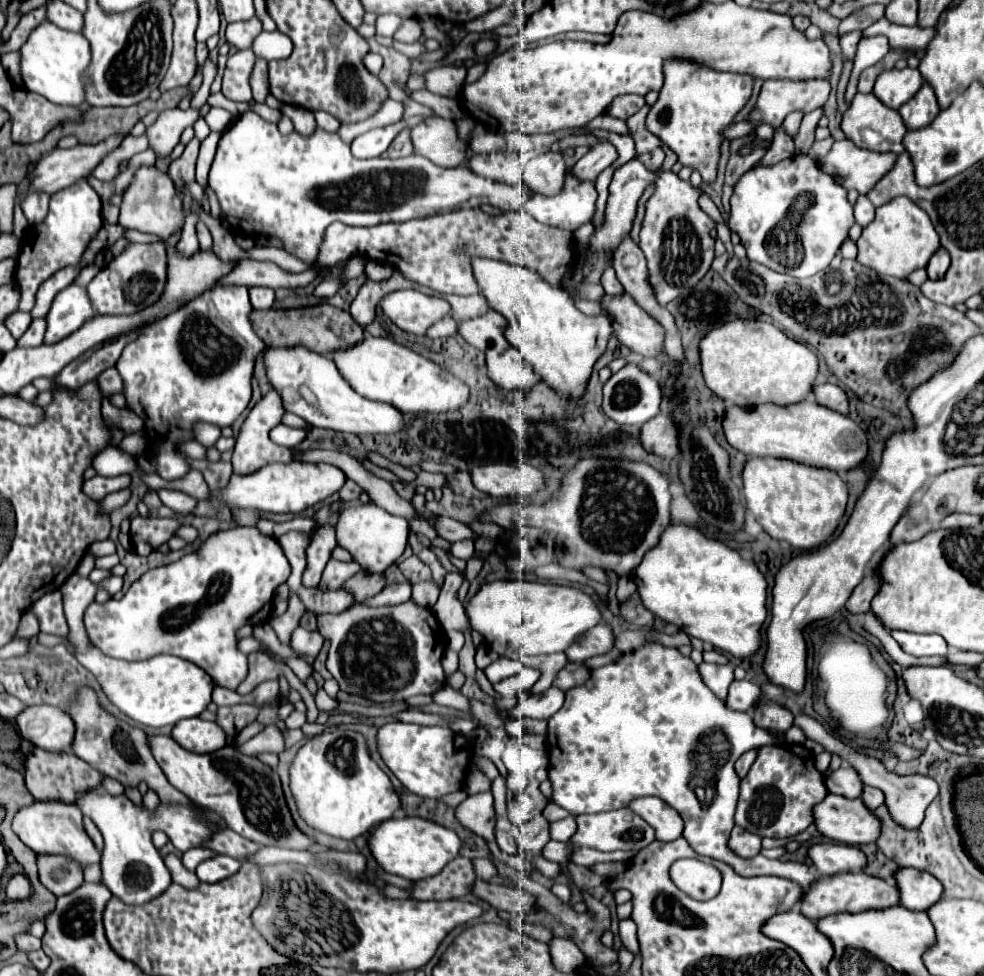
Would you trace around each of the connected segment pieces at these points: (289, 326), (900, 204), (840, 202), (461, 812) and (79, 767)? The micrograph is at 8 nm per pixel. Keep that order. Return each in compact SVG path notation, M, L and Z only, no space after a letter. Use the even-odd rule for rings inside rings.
M321 303L315 307L305 307L305 309L289 309L289 311L253 311L251 323L257 331L257 335L265 341L269 347L305 347L309 351L315 351L319 355L331 355L335 351L353 347L363 341L365 331L363 327L345 311Z
M893 199L883 207L877 207L875 219L863 229L857 241L857 261L875 269L881 275L909 277L915 269L925 269L933 253L941 247L939 235L929 215L917 207L911 199Z
M793 155L773 167L757 167L747 171L735 185L731 197L729 229L741 237L741 245L747 249L747 257L773 271L787 273L791 277L811 277L829 267L839 245L847 237L847 231L855 223L853 207L847 201L847 191L835 183L831 175L825 175L817 163L807 155ZM797 195L811 195L813 205L805 209L797 225L797 239L787 247L781 247L783 219L787 217ZM789 251L797 253L789 257Z
M483 791L477 795L469 795L455 811L455 817L461 821L463 827L477 833L479 837L491 841L495 831L497 813L493 809L493 793Z
M35 749L25 761L25 779L27 779L25 783L31 791L31 795L37 801L61 801L61 803L75 805L83 793L101 787L103 775L97 773L97 769L93 769L89 763L77 759L77 755L73 755L73 753L55 755L49 751Z

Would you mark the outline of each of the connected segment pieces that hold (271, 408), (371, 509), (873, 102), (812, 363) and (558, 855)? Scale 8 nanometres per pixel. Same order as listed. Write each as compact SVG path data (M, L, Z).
M271 389L269 393L265 393L261 397L261 401L257 401L257 405L249 411L245 423L241 425L241 431L237 435L237 443L235 443L235 451L233 451L233 473L237 475L249 475L257 469L261 469L263 465L269 463L291 463L295 461L295 455L299 453L297 449L287 449L287 447L279 447L269 439L269 431L281 423L281 417L285 415L281 397L275 389Z
M375 503L355 505L339 513L337 541L341 547L345 547L353 555L353 559L361 565L363 571L383 573L389 565L393 565L405 551L407 535L409 535L407 519L389 515L385 509L381 509Z
M857 93L855 99L851 101L849 109L843 113L843 121L841 121L841 129L845 133L845 137L849 141L853 141L857 147L867 149L867 151L877 151L877 153L901 153L905 151L901 145L903 135L907 133L901 115L895 109L885 107L873 93L863 95Z
M737 319L731 323L721 325L715 331L709 331L709 335L701 341L701 369L707 387L719 395L723 401L743 407L755 407L773 403L779 407L803 403L811 399L815 377L819 375L819 361L817 355L805 347L803 343L791 339L787 333L783 333L779 327L759 321L759 319Z
M617 809L617 811L607 811L607 813L597 813L597 815L579 815L575 835L565 843L549 841L543 849L543 855L549 861L567 863L571 859L573 851L577 851L581 847L589 847L589 849L597 849L597 851L617 851L617 849L631 851L631 849L643 849L651 841L655 841L655 831L647 821L643 821L639 815L635 815L629 809Z

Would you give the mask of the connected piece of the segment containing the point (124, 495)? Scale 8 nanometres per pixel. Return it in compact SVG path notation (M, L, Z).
M125 489L125 491L117 491L117 493L111 493L111 495L107 495L99 505L103 507L103 511L105 513L111 513L113 509L117 509L117 507L121 507L125 501L129 499L129 489Z

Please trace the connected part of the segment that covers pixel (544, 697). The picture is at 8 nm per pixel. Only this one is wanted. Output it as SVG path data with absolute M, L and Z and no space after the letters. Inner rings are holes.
M549 687L545 693L531 695L525 701L521 701L513 709L513 715L531 719L549 719L551 715L555 715L555 711L561 709L563 703L565 703L565 691L561 691L559 687Z

